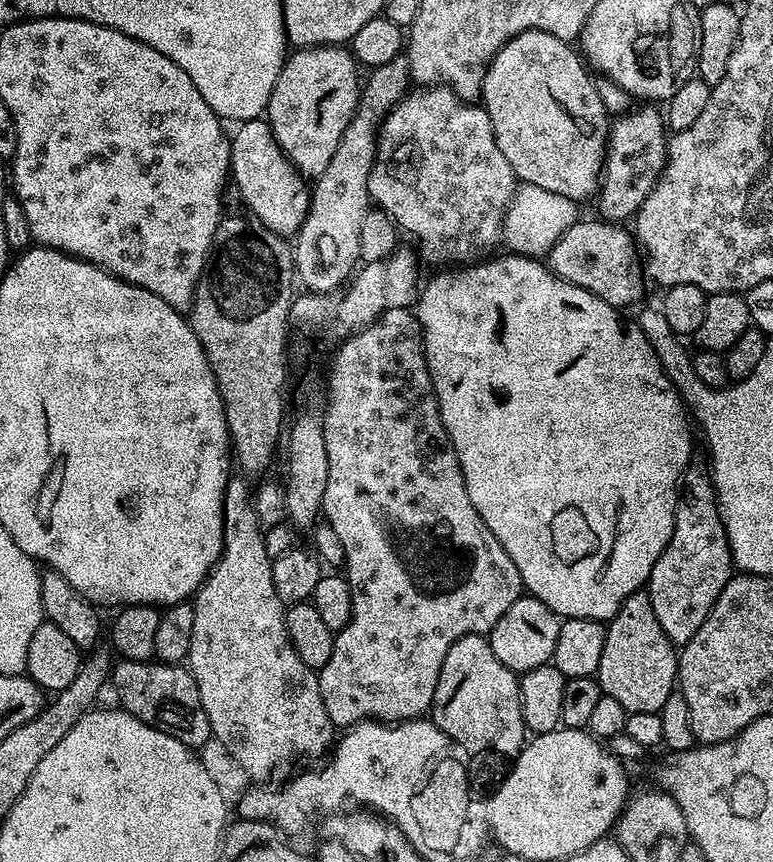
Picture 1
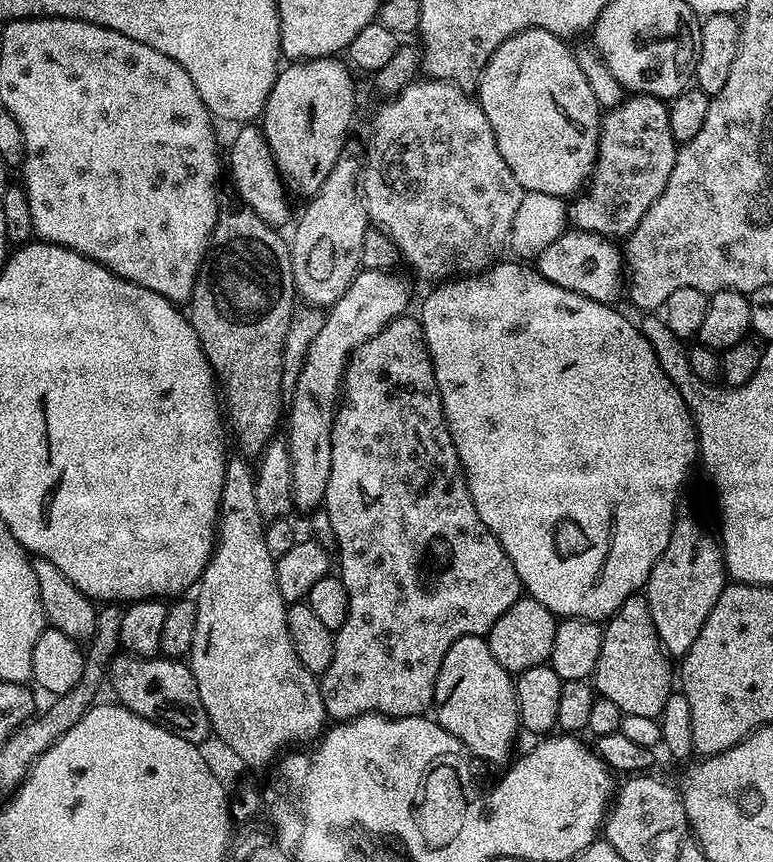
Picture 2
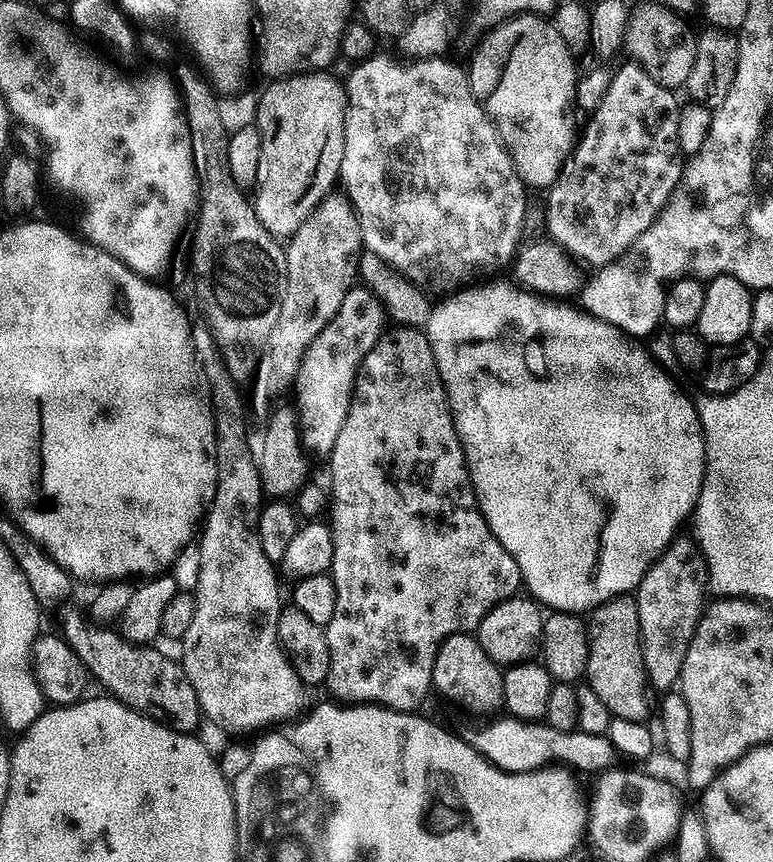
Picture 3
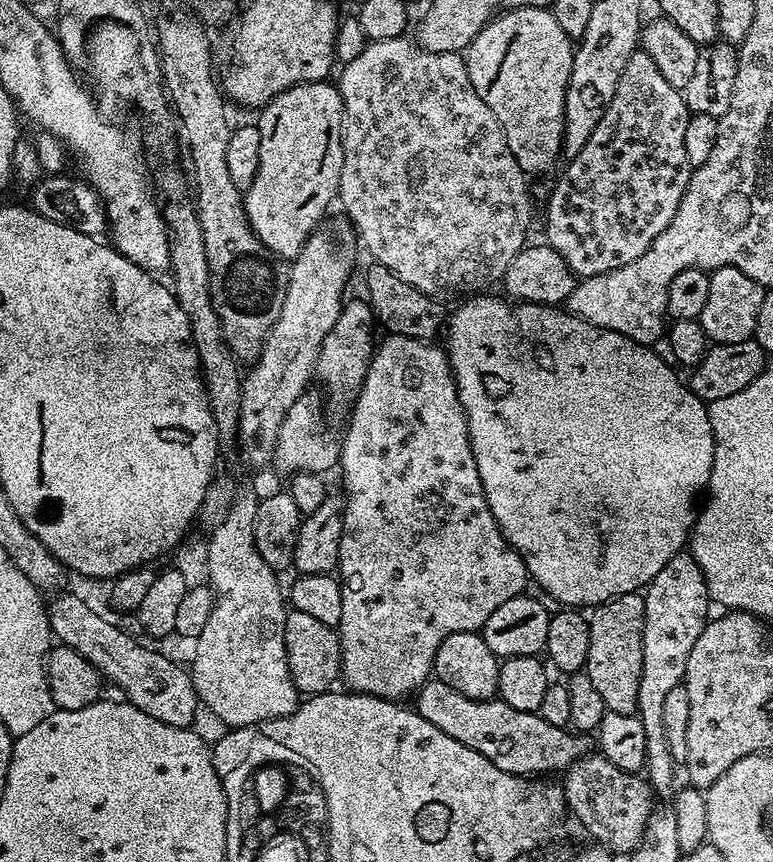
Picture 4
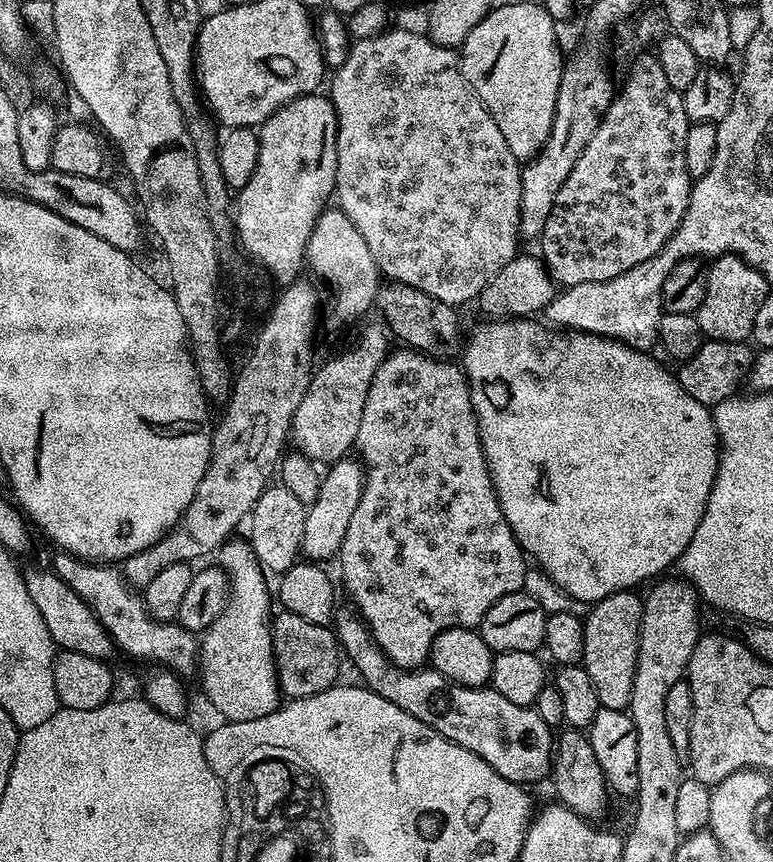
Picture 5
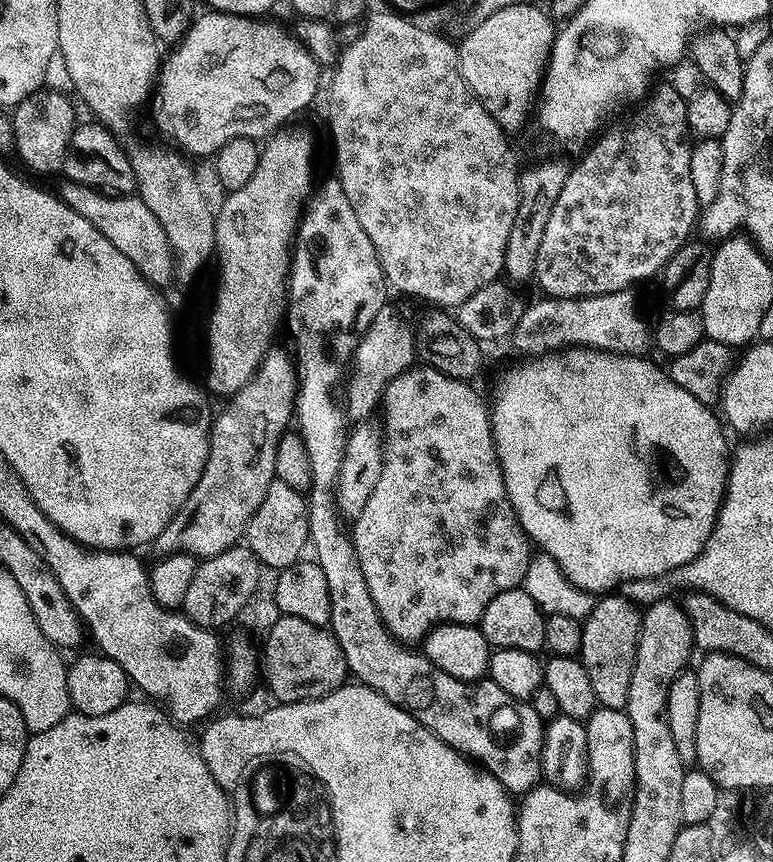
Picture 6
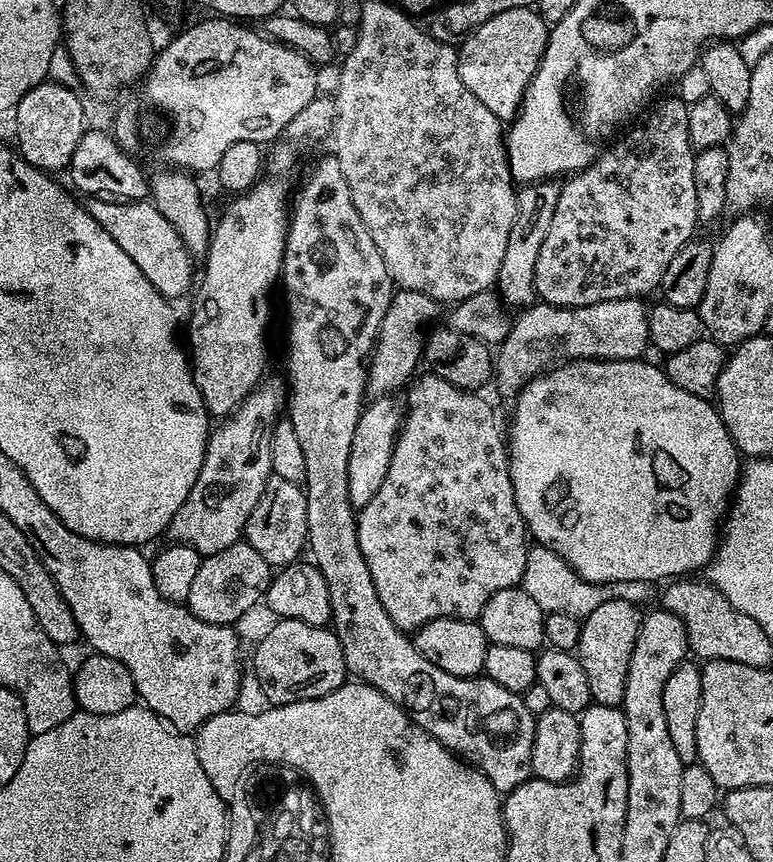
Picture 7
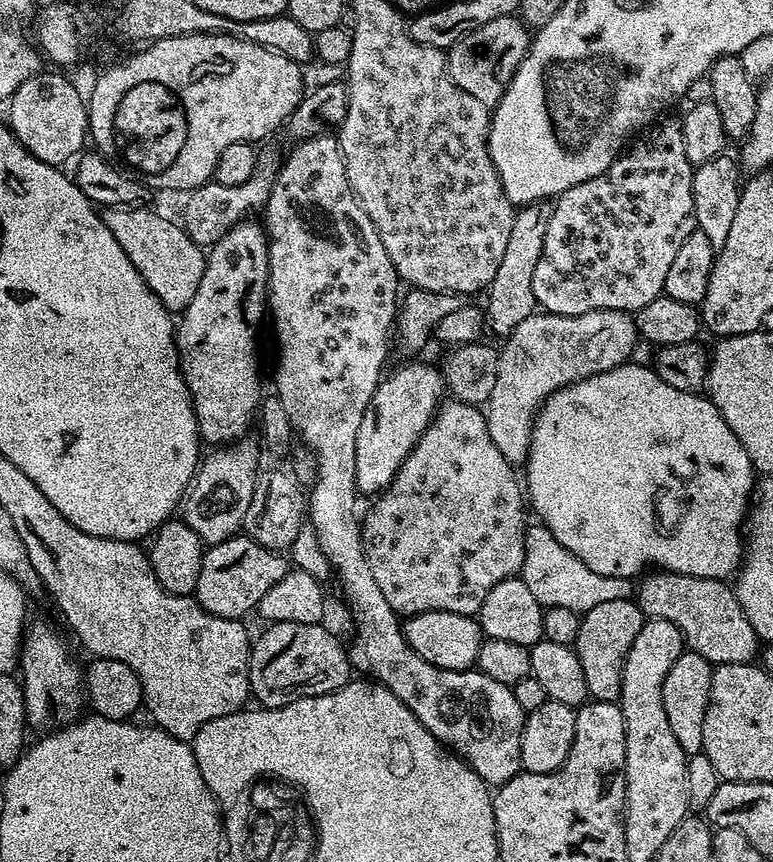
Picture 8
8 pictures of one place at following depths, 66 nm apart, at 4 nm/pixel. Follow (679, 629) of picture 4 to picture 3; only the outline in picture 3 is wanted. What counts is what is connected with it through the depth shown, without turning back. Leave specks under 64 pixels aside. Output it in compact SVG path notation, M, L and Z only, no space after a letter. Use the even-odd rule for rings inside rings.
M692 538L680 539L673 539L667 550L652 563L634 593L640 618L640 636L644 641L644 665L649 681L663 690L671 689L680 679L682 662L686 662L686 650L704 615L704 595L710 592L708 566L700 545Z

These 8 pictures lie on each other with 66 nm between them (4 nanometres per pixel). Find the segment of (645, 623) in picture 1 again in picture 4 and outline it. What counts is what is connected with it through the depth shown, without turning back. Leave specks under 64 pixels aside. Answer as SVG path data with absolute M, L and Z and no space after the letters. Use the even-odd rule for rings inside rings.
M627 592L607 600L605 604L595 605L587 621L590 630L590 654L583 671L588 673L590 682L594 682L607 711L635 716L638 686L642 682L643 595L640 592Z

